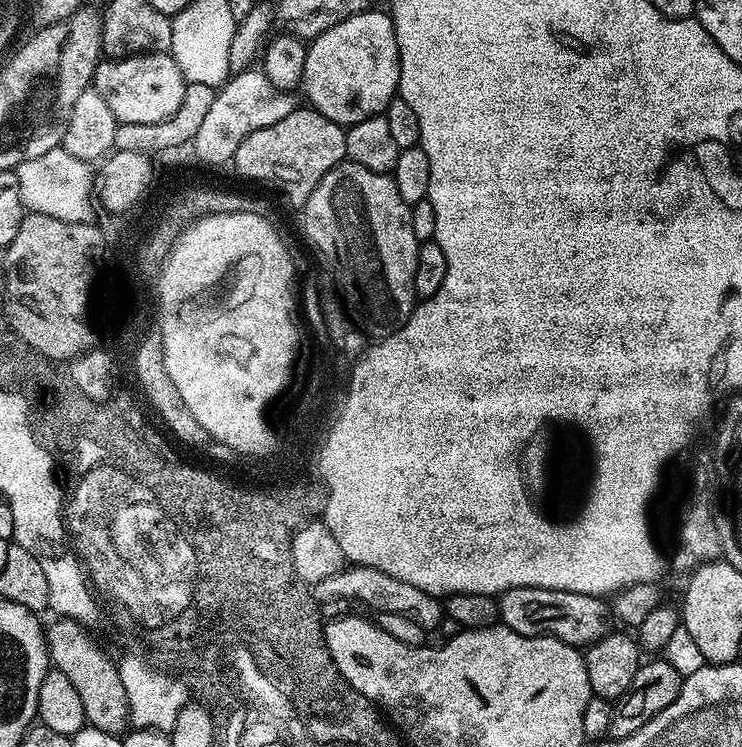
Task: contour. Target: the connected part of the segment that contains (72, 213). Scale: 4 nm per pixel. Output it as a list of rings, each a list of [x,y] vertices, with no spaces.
[[[62,146],[42,154],[42,158],[30,158],[30,162],[22,162],[16,167],[18,178],[18,194],[22,194],[22,202],[29,213],[50,215],[62,222],[82,223],[89,219],[88,211],[94,208],[94,176],[87,172],[85,161],[74,158]]]

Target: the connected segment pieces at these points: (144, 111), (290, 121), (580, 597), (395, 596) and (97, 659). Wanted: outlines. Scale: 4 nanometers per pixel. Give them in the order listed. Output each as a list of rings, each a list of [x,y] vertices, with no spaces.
[[[167,51],[145,52],[124,59],[101,59],[96,65],[94,87],[106,98],[119,123],[160,123],[182,104],[186,81],[178,62]]]
[[[311,106],[297,107],[296,111],[286,114],[274,126],[263,126],[254,130],[234,154],[231,167],[236,167],[240,176],[248,180],[261,180],[264,184],[273,184],[288,195],[288,200],[296,206],[302,206],[310,194],[334,170],[346,160],[346,131],[341,125],[330,122],[321,112]]]
[[[515,588],[501,592],[498,597],[498,620],[523,636],[553,636],[577,646],[592,644],[610,628],[610,612],[601,597],[545,588]]]
[[[345,566],[330,574],[330,578],[322,578],[317,596],[324,600],[346,598],[373,608],[376,614],[382,611],[400,614],[427,630],[439,629],[442,623],[442,604],[437,597],[426,594],[426,590],[418,590],[418,586],[410,586],[410,582],[398,582],[398,578],[390,578],[390,574],[373,572],[370,566]]]
[[[57,617],[53,621],[45,629],[49,661],[55,671],[66,675],[78,691],[85,721],[96,729],[121,731],[129,712],[119,665],[96,644],[87,627],[70,618]]]

